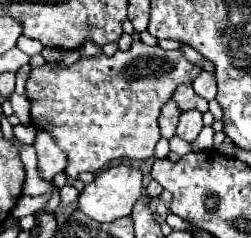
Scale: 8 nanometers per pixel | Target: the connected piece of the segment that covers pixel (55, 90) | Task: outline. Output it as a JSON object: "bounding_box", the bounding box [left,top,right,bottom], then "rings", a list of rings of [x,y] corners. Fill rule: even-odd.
{"bounding_box":[26,41,202,179],"rings":[[[134,41],[130,51],[116,55],[78,59],[68,69],[50,71],[50,63],[32,69],[26,83],[32,103],[32,123],[50,131],[68,155],[66,175],[76,179],[82,171],[100,171],[114,159],[150,159],[160,141],[160,107],[172,97],[178,85],[192,83],[202,73],[200,63],[192,63],[180,51],[164,51]]]}

